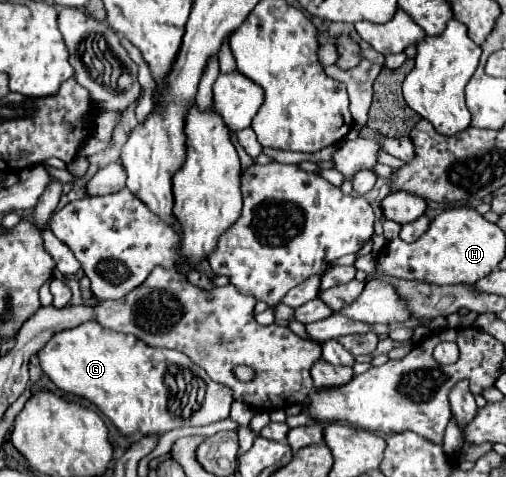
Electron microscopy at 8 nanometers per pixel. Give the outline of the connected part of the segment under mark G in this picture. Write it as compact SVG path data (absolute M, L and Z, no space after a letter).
M97 322L57 332L37 358L59 390L93 402L125 436L135 430L147 436L179 426L205 426L227 418L233 402L231 390L211 382L207 372L191 364L183 352L151 348L133 334L103 328Z

